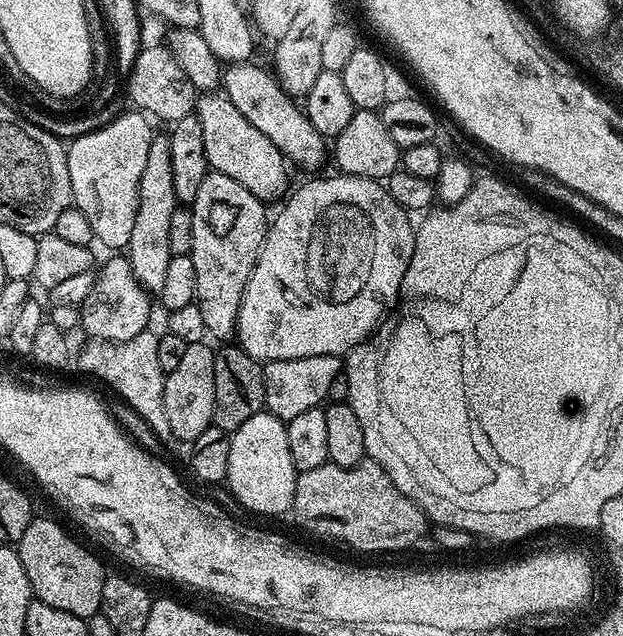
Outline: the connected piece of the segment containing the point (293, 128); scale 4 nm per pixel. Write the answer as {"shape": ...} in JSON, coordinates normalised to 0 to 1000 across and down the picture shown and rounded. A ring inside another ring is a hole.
{"shape":[[[408,99],[363,101],[355,143],[369,156],[372,167],[379,167],[379,173],[385,173],[385,179],[392,179],[392,186],[398,186],[398,192],[404,192],[404,198],[411,198],[411,204],[417,204],[417,211],[424,211],[424,217],[430,217],[430,223],[437,223],[437,230],[443,230],[443,236],[449,236],[449,242],[470,263],[474,258],[478,264],[493,264],[498,274],[509,272],[509,264],[526,252],[525,215],[517,214],[514,204],[501,198],[501,192],[494,192],[490,175],[480,165],[478,170],[472,165],[477,162],[448,137],[445,124],[429,108],[427,115]]]}

